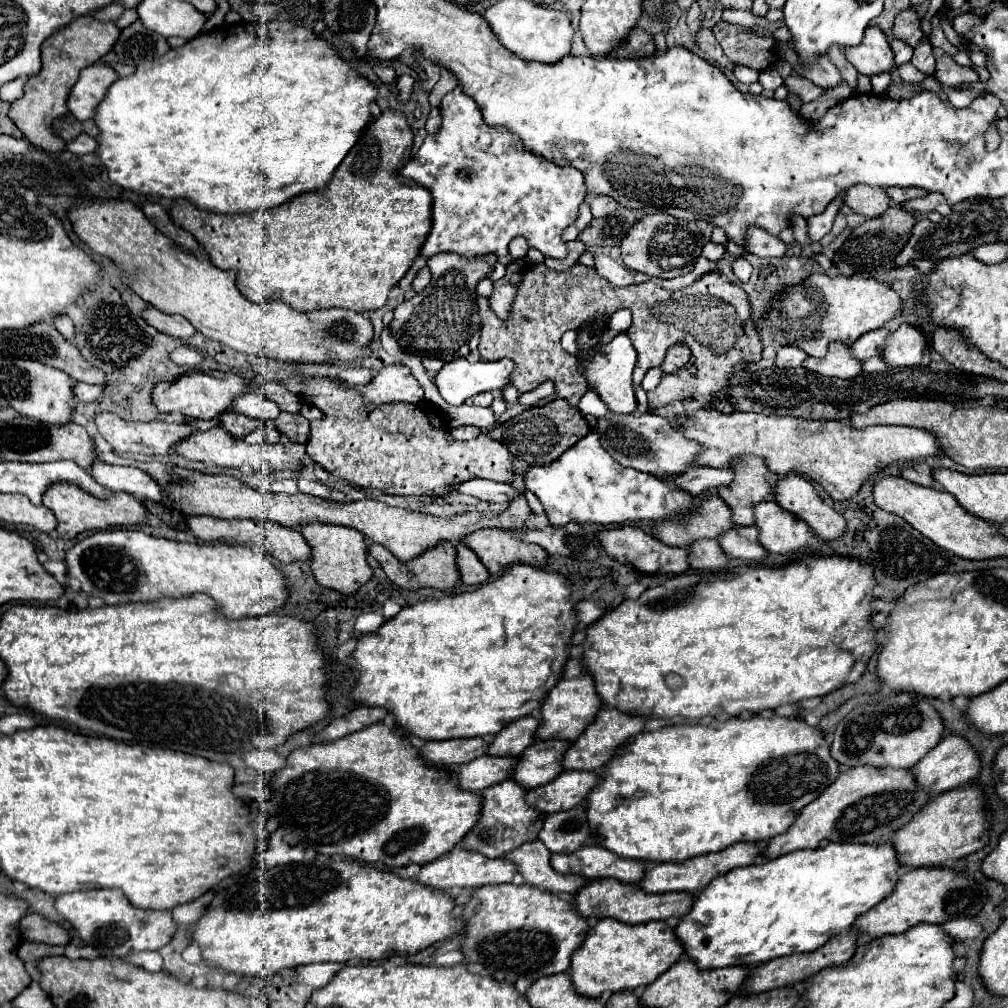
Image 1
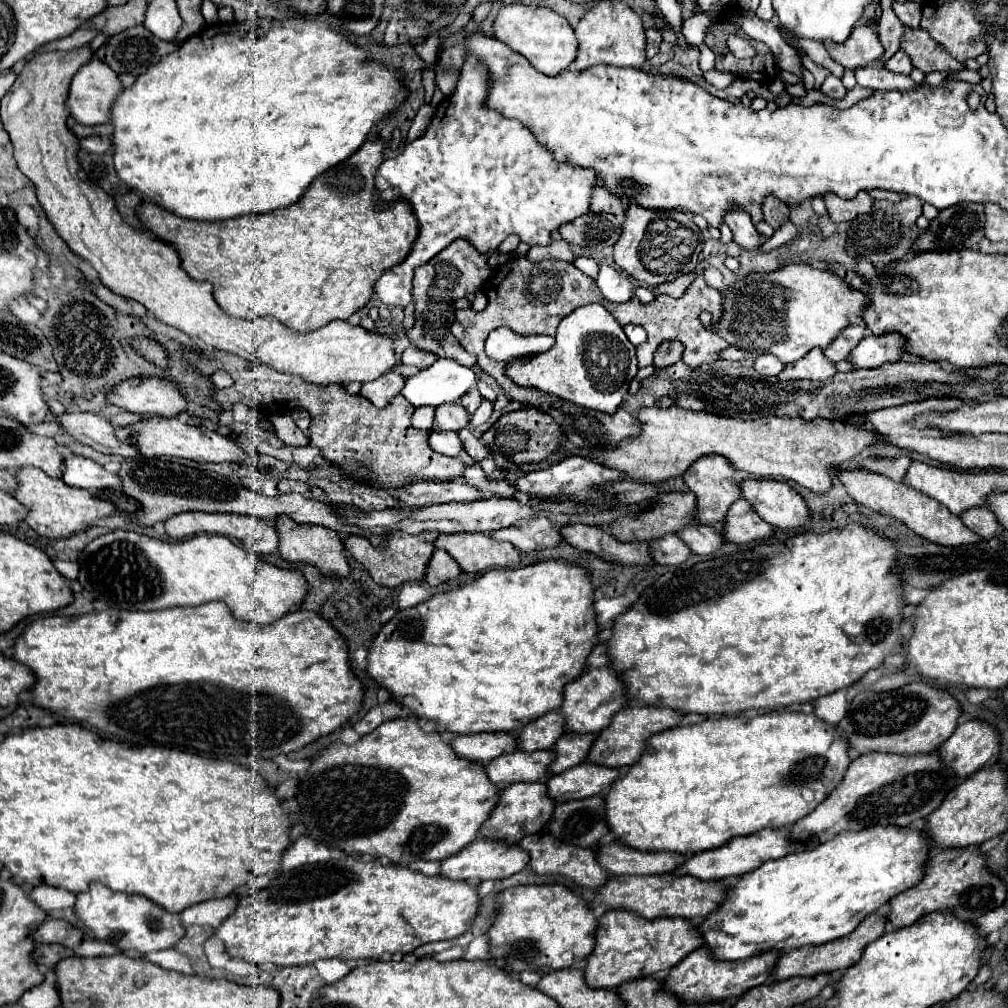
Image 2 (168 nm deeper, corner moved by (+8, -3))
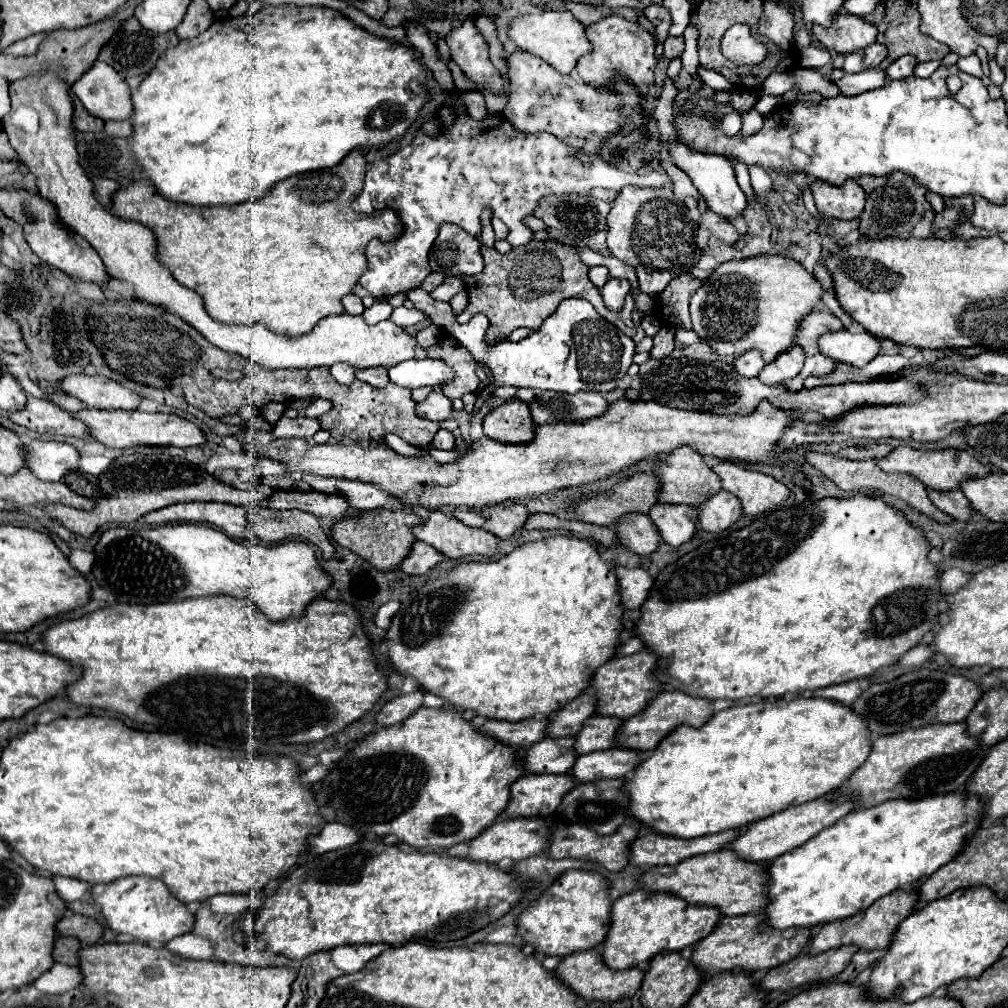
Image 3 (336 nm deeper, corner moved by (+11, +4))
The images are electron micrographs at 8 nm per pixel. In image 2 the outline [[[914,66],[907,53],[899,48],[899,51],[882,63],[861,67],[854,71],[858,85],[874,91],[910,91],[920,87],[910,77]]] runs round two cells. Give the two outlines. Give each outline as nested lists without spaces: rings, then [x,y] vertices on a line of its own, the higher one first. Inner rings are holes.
[[[899,48],[895,55],[892,55],[891,58],[881,64],[887,71],[903,75],[910,75],[912,68],[914,68],[911,59],[901,48]]]
[[[881,63],[861,67],[854,71],[858,85],[874,91],[910,91],[920,87],[910,75],[895,74],[887,71]]]

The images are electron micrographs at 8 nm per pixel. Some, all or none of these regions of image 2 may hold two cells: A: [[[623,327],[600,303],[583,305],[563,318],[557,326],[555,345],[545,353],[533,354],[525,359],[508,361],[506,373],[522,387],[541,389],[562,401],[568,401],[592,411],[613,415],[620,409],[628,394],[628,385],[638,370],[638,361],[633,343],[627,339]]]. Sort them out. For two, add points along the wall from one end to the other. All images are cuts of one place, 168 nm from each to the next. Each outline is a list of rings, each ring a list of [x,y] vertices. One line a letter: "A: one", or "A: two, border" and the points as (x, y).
A: one

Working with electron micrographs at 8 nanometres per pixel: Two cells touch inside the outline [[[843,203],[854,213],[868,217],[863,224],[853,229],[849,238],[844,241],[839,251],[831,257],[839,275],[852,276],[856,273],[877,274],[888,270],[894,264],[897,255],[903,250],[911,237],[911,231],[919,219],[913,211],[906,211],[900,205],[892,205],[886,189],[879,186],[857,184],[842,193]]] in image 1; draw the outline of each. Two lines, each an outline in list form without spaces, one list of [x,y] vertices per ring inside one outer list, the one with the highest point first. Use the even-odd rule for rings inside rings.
[[[857,184],[842,193],[842,196],[843,203],[854,213],[862,214],[868,218],[882,216],[891,205],[886,189],[879,186]]]
[[[889,205],[887,211],[877,218],[867,218],[863,224],[853,229],[849,238],[844,241],[839,251],[831,257],[839,275],[852,276],[856,273],[877,274],[888,270],[894,264],[897,255],[903,250],[911,237],[911,231],[918,221],[919,215],[906,211],[900,205]]]

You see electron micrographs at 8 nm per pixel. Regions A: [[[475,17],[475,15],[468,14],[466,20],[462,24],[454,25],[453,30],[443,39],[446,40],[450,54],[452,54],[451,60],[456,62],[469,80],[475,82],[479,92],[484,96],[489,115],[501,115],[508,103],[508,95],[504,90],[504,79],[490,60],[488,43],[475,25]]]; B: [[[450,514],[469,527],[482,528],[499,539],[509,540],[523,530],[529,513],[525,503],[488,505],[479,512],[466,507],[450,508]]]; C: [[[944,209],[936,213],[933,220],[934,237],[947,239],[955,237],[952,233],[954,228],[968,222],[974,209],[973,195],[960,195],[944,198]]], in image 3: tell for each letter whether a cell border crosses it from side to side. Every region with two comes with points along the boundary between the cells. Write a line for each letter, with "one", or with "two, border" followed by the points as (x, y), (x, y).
A: two, border (479, 89), (486, 86), (493, 93), (504, 93)
B: one
C: one

